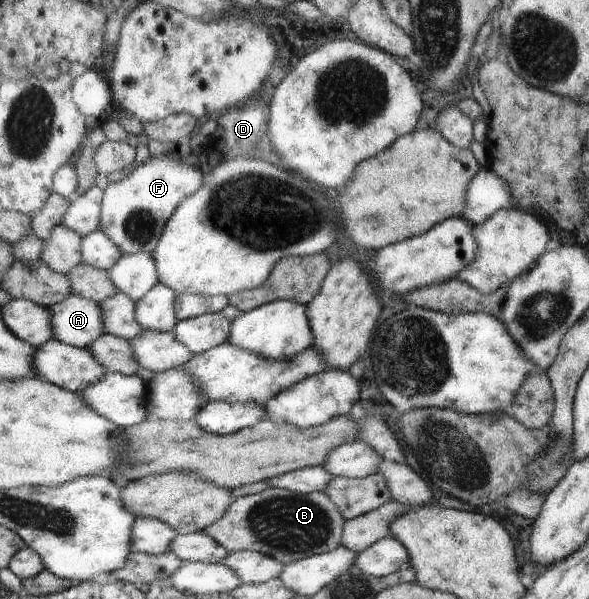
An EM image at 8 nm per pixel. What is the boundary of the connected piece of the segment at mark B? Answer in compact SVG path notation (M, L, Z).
M271 487L257 494L242 496L215 524L204 530L228 552L259 551L283 564L328 553L344 541L346 520L327 493L294 493Z

